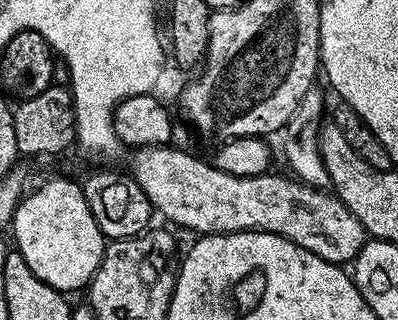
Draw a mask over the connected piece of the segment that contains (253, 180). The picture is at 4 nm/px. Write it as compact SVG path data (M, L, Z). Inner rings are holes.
M176 147L137 148L131 153L132 179L142 186L153 209L166 219L193 228L196 234L269 232L285 236L318 258L341 266L355 261L362 250L366 242L362 222L331 191L311 188L287 175L235 176Z

